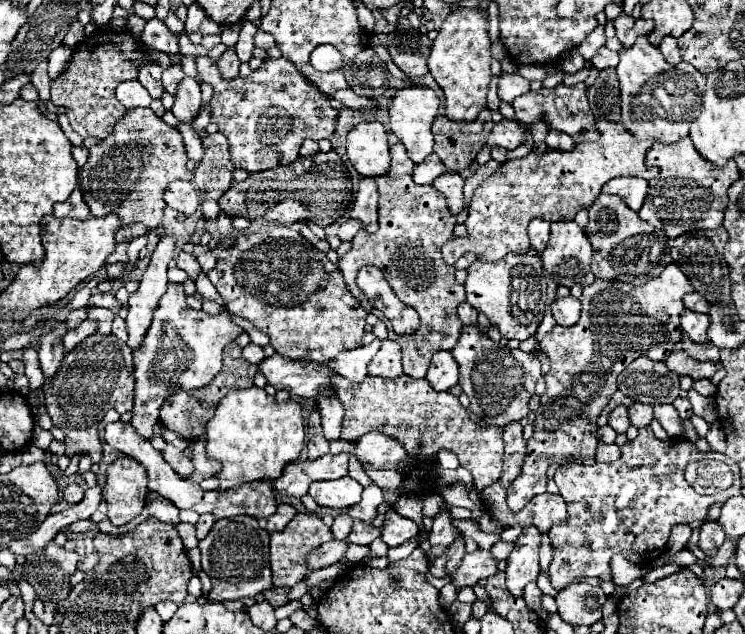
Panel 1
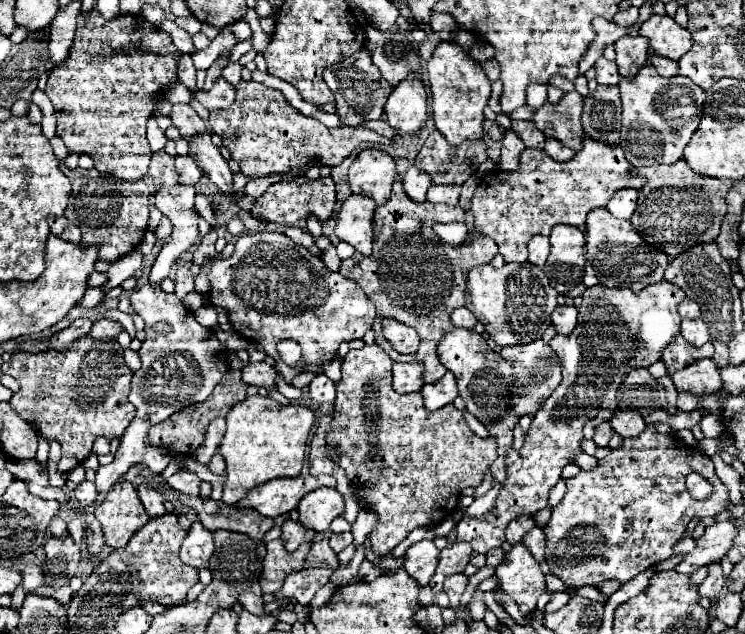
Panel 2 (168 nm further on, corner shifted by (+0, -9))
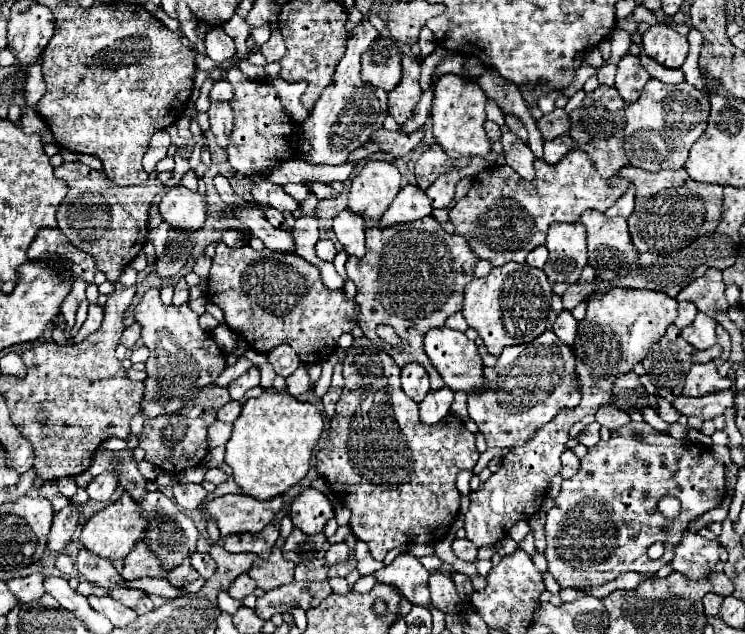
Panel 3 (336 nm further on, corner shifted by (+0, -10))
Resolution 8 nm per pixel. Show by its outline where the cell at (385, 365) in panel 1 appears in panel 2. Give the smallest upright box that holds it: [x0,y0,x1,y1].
[392,363,422,393]

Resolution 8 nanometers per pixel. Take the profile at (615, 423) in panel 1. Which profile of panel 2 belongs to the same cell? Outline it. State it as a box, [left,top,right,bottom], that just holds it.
[594,423,614,447]

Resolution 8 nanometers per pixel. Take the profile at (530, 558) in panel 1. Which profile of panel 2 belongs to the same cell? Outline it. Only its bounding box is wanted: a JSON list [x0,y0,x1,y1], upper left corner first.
[496,541,546,615]

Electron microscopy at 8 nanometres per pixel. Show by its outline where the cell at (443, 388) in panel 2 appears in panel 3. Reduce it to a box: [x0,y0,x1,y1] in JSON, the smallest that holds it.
[420,386,454,426]

